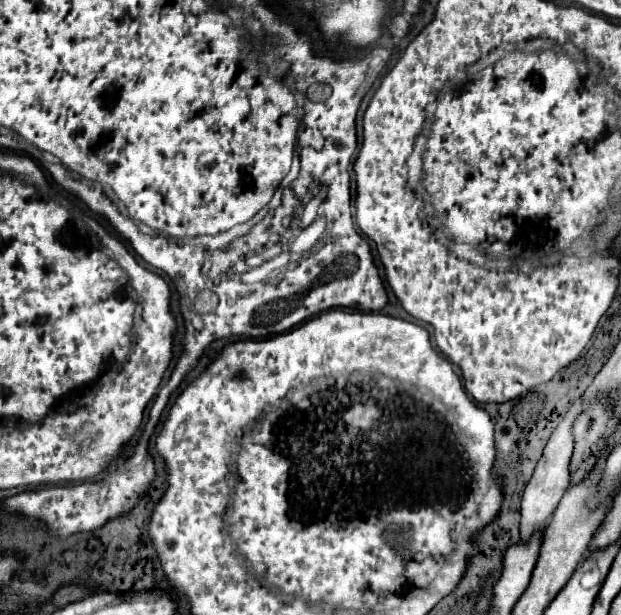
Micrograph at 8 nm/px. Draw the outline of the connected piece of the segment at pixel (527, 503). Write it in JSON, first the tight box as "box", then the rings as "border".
{"box":[520,401,580,545],"border":[[[576,401],[570,411],[566,413],[564,421],[556,427],[556,431],[552,433],[542,459],[536,465],[536,471],[530,479],[530,483],[524,489],[524,497],[522,497],[522,521],[520,521],[520,541],[526,545],[534,535],[542,533],[548,519],[552,517],[554,509],[558,507],[562,495],[566,493],[568,485],[570,485],[570,473],[568,473],[568,459],[572,455],[572,419],[576,419],[576,415],[580,413],[580,401]]]}

